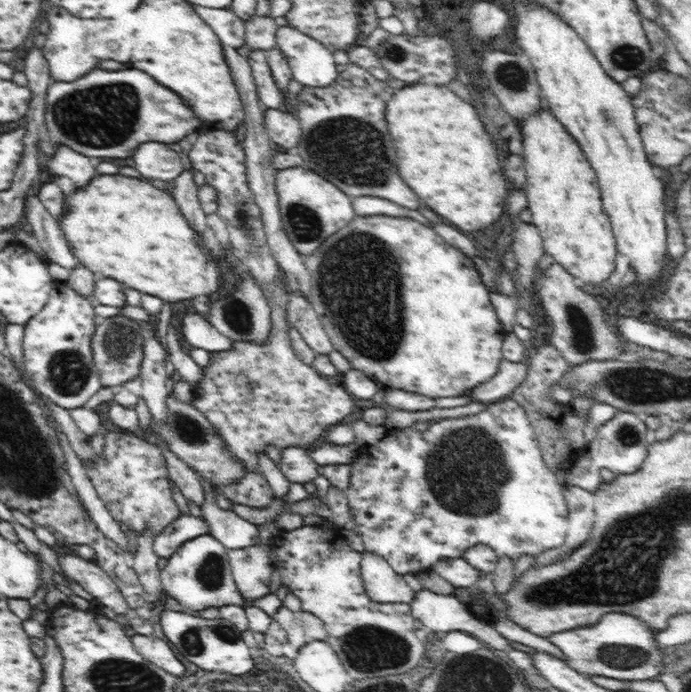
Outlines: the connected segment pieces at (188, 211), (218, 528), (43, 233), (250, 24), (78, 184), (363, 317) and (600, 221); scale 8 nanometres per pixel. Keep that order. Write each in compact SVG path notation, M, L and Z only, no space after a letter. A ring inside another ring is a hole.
M184 169L171 184L174 184L174 190L172 190L171 195L180 207L182 215L186 217L190 227L196 229L203 236L204 228L207 226L207 214L204 213L200 206L200 201L198 200L199 186L194 181L193 172Z
M200 478L204 487L204 504L199 515L209 524L209 534L228 550L243 549L260 543L257 526L240 518L230 509L220 509L215 503L213 487Z
M31 190L25 196L24 219L31 224L33 235L42 246L47 261L68 270L77 266L78 260L71 252L60 224Z
M254 15L245 23L244 46L252 50L267 51L276 47L276 19L271 16Z
M57 146L52 158L54 160L49 159L47 162L50 172L68 178L74 188L84 188L96 176L90 158L84 158L82 154L67 146Z
M358 216L355 217L342 230L336 234L328 236L312 255L304 257L305 266L312 274L312 300L314 300L314 310L320 316L326 316L330 322L324 326L328 336L334 342L334 348L342 352L350 364L356 370L362 370L364 374L372 376L376 382L382 382L392 388L424 394L430 398L438 396L462 396L466 390L472 390L498 374L498 365L503 358L501 346L505 339L506 332L502 323L498 320L496 311L490 301L490 288L488 288L480 277L472 260L464 256L462 252L454 250L448 242L444 242L432 228L412 220L412 218L390 218L390 216Z
M540 109L517 122L522 134L527 176L524 191L531 223L543 238L545 252L572 277L586 282L590 290L590 286L597 286L612 275L617 254L616 238L603 209L596 171L551 111Z

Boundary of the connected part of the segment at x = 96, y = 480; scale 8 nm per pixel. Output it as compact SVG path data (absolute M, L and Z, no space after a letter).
M106 431L104 437L102 456L96 455L91 463L83 463L85 475L114 519L138 535L144 530L160 534L180 516L164 455L154 442L131 432Z

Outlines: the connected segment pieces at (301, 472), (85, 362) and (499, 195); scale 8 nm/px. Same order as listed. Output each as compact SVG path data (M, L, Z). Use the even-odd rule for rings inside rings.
M287 446L280 450L280 460L276 464L278 470L288 478L291 483L313 482L318 476L314 459L302 447Z
M68 285L56 286L44 309L24 324L22 356L30 379L45 398L60 408L72 410L84 407L85 402L103 388L93 359L91 340L95 331L95 303L77 294Z
M415 82L386 101L385 114L398 154L398 172L426 206L466 232L501 223L496 220L504 214L506 180L490 134L468 102L446 85Z

